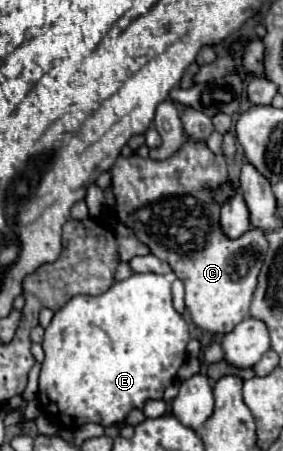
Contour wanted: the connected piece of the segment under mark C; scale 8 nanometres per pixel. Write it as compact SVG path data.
M186 141L172 157L164 161L142 159L138 155L118 157L112 173L112 189L118 199L114 213L120 223L132 227L136 237L146 243L156 257L170 263L176 277L186 287L186 309L196 327L206 329L210 333L230 333L240 321L248 319L250 301L254 295L254 287L258 281L258 271L262 267L262 259L266 255L266 235L264 231L250 229L238 239L226 239L220 229L220 205L214 203L210 191L204 185L216 187L228 181L226 161L222 155L214 155L204 141Z

